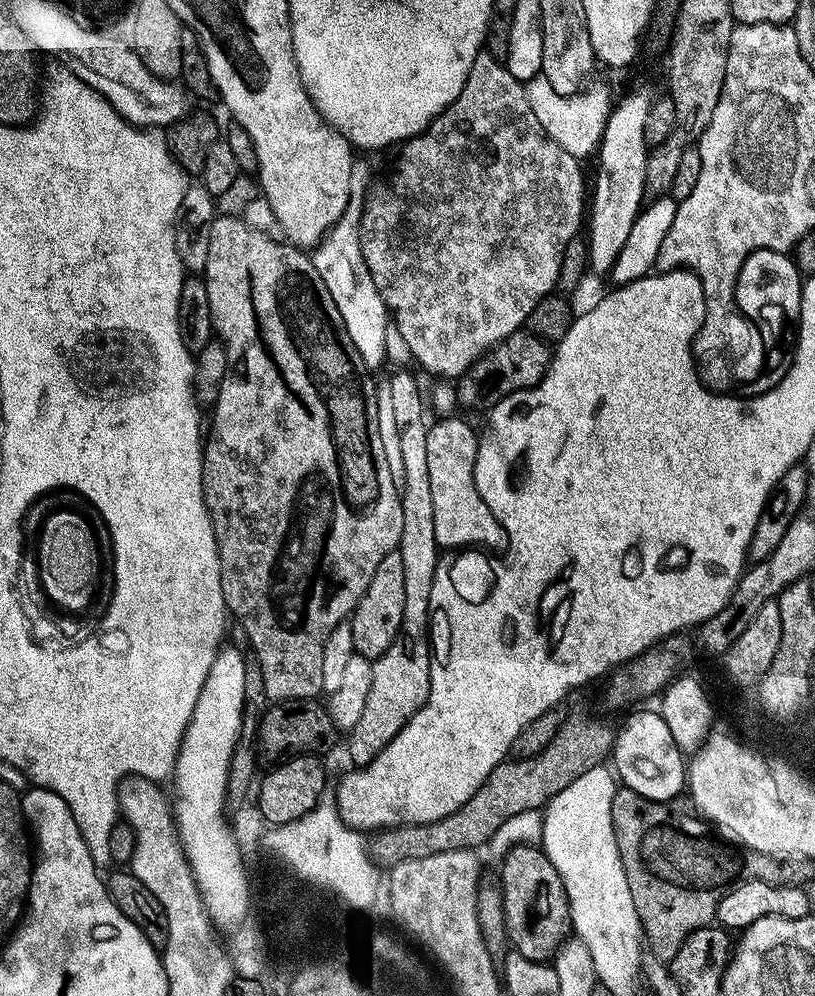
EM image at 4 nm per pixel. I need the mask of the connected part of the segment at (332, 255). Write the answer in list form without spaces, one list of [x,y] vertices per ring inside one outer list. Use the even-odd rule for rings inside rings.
[[[360,156],[352,162],[350,176],[350,198],[342,218],[327,232],[312,252],[312,264],[318,270],[319,277],[325,283],[334,300],[338,312],[351,341],[360,352],[360,356],[369,367],[375,368],[384,358],[386,334],[390,332],[390,314],[374,286],[369,267],[361,250],[361,216],[367,190],[370,186],[370,166]]]

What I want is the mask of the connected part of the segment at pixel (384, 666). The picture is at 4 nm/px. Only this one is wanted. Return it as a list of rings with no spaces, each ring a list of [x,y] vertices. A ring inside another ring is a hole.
[[[396,372],[386,384],[390,394],[390,406],[394,409],[394,423],[398,426],[398,443],[402,449],[402,538],[399,552],[402,554],[402,579],[406,586],[406,606],[402,610],[402,631],[396,643],[377,660],[372,661],[370,686],[362,713],[354,727],[348,732],[348,756],[355,767],[364,767],[384,749],[400,732],[402,726],[424,706],[428,700],[432,681],[432,645],[430,643],[430,586],[434,586],[438,545],[434,538],[434,501],[430,499],[430,466],[426,463],[426,434],[429,417],[424,417],[424,404],[420,401],[420,388],[408,372]]]

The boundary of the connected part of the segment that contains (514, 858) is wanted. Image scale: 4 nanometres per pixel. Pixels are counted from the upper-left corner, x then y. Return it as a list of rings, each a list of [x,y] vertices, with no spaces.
[[[515,844],[501,860],[498,883],[503,890],[503,918],[509,943],[524,958],[547,963],[554,958],[571,929],[567,895],[560,874],[543,851],[531,844]]]

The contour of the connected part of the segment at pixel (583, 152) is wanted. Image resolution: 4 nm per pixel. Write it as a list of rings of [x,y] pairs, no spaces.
[[[536,77],[527,83],[527,101],[535,118],[542,123],[548,136],[561,146],[562,150],[579,160],[586,160],[590,154],[595,155],[599,149],[606,122],[614,106],[610,102],[610,90],[602,82],[589,83],[575,96],[564,96],[552,91],[543,77]]]

